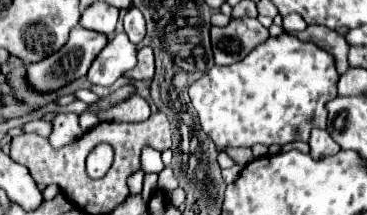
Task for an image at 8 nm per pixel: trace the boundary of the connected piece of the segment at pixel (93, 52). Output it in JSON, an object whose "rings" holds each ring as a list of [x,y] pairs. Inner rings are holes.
{"rings":[[[75,27],[69,35],[69,41],[53,55],[45,57],[43,61],[31,63],[27,67],[27,77],[31,81],[33,87],[37,87],[39,91],[51,91],[51,89],[59,89],[67,83],[71,83],[77,77],[83,77],[89,69],[89,65],[93,63],[93,59],[101,53],[101,49],[107,45],[107,35],[103,33],[95,33],[91,29],[83,29],[83,27]]]}

